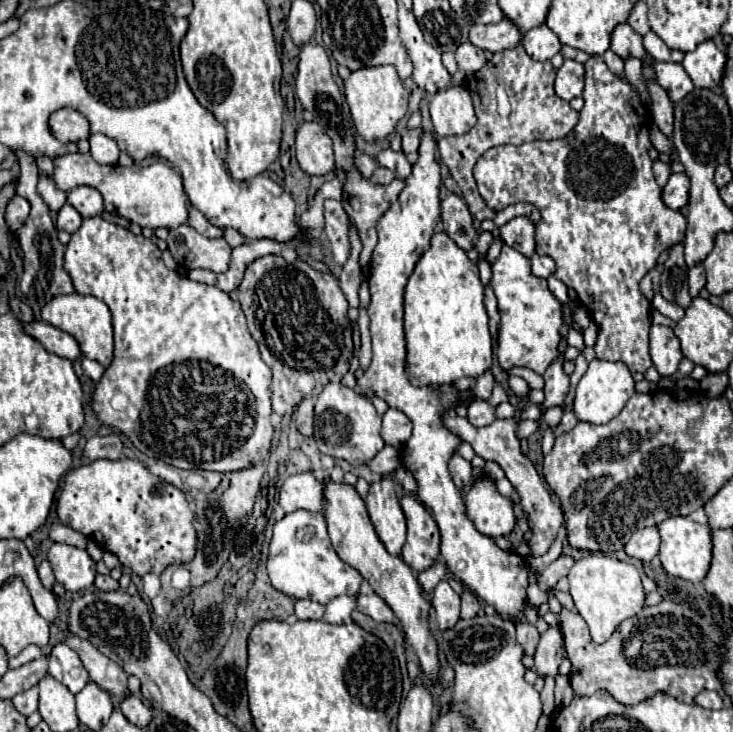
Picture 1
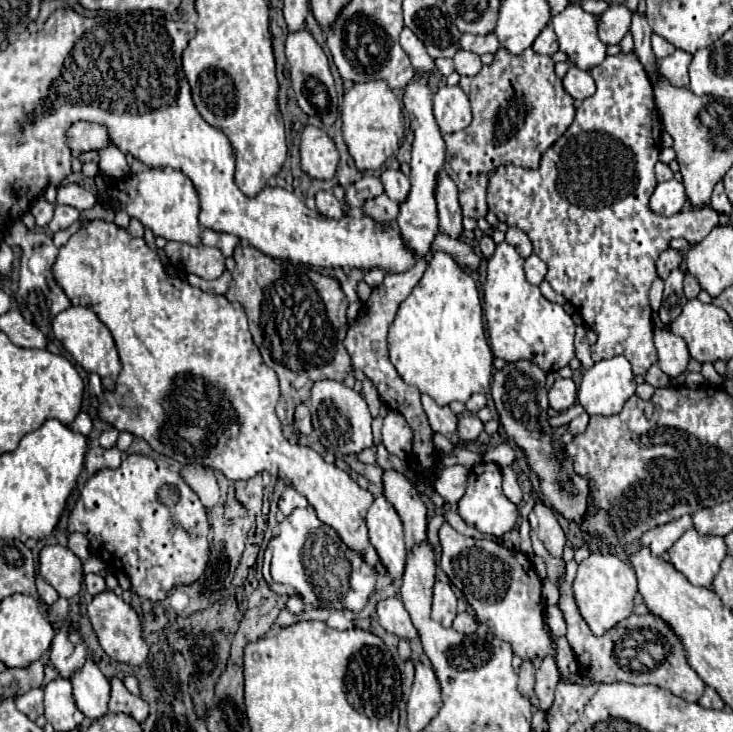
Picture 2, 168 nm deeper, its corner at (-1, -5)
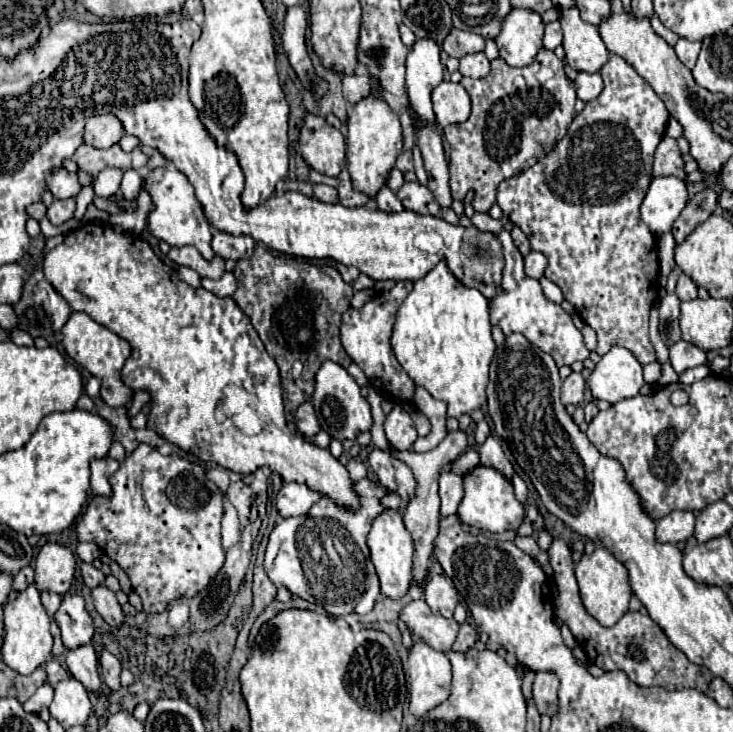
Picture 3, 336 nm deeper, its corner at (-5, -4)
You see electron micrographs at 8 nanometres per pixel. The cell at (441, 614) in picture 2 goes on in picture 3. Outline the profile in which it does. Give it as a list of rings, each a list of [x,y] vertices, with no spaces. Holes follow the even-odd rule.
[[[440,574],[430,576],[430,582],[426,582],[426,586],[424,586],[424,598],[426,598],[426,604],[430,606],[430,610],[444,618],[452,618],[454,608],[458,604],[458,592],[456,592],[452,580],[446,576],[440,576]]]

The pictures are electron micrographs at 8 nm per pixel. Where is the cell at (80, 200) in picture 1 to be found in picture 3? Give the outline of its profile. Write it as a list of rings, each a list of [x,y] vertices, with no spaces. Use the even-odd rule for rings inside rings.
[[[62,168],[50,176],[50,192],[58,200],[76,198],[80,194],[80,190],[82,190],[82,186],[78,182],[78,174],[68,172],[66,168]]]

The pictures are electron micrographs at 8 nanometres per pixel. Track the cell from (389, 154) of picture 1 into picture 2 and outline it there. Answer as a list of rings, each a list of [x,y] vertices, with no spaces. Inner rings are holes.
[[[386,169],[382,173],[382,185],[384,185],[386,195],[396,203],[404,203],[406,195],[410,193],[410,181],[402,171]]]

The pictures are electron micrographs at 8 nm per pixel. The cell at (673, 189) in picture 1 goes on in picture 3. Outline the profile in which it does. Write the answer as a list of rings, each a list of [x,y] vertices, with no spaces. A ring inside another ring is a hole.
[[[676,176],[652,178],[646,198],[642,202],[642,220],[656,236],[668,232],[688,202],[684,180]]]

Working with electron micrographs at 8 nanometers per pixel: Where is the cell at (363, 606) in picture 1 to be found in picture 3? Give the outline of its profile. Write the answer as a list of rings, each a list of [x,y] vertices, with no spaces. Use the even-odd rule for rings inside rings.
[[[424,598],[412,600],[408,606],[404,606],[404,610],[400,612],[400,620],[416,638],[424,640],[434,650],[448,650],[458,632],[458,622],[432,614]]]

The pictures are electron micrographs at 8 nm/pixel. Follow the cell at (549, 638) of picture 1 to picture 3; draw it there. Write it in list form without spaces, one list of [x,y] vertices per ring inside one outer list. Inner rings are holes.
[[[536,672],[532,694],[540,714],[552,716],[558,710],[558,686],[560,680],[554,672]]]

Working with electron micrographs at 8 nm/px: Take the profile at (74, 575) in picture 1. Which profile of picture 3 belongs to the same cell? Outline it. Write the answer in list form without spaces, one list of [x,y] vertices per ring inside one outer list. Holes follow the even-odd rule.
[[[46,544],[36,556],[36,586],[64,596],[74,582],[76,558],[70,548],[62,544]]]

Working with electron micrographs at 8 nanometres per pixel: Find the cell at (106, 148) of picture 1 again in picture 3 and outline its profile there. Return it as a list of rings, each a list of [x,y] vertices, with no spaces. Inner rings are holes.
[[[134,168],[124,170],[122,182],[120,182],[120,190],[122,190],[124,200],[134,200],[140,192],[140,186],[142,186],[142,176]]]

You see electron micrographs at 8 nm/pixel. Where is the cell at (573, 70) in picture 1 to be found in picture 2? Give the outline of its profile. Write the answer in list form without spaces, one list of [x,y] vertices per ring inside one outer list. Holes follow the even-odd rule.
[[[570,67],[566,77],[564,77],[564,89],[574,97],[574,99],[586,99],[592,97],[596,87],[594,87],[594,79],[588,71],[580,71],[578,67]]]

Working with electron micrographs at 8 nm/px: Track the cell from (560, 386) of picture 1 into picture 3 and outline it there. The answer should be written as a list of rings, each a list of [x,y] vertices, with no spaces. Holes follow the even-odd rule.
[[[572,372],[562,384],[562,404],[564,406],[568,406],[568,404],[578,406],[584,398],[584,388],[586,388],[586,382],[584,382],[582,374]]]

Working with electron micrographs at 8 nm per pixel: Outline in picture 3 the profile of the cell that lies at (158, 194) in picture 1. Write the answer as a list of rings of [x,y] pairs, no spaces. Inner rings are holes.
[[[154,168],[146,176],[144,188],[150,194],[152,204],[154,204],[154,210],[150,212],[150,226],[148,226],[148,230],[158,240],[168,242],[170,246],[186,246],[186,244],[192,244],[192,246],[198,248],[198,252],[206,260],[210,260],[214,256],[214,252],[210,248],[210,240],[212,240],[210,224],[204,218],[202,206],[200,206],[196,194],[194,194],[194,186],[188,182],[188,178],[180,170]]]

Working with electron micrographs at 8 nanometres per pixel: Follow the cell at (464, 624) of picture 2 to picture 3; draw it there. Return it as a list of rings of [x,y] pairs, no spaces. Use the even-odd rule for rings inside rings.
[[[464,622],[464,624],[460,624],[458,636],[456,636],[456,640],[454,640],[452,648],[454,648],[454,650],[458,650],[458,652],[466,652],[468,648],[472,648],[472,646],[476,644],[476,638],[478,638],[476,628],[474,628],[472,624]]]

